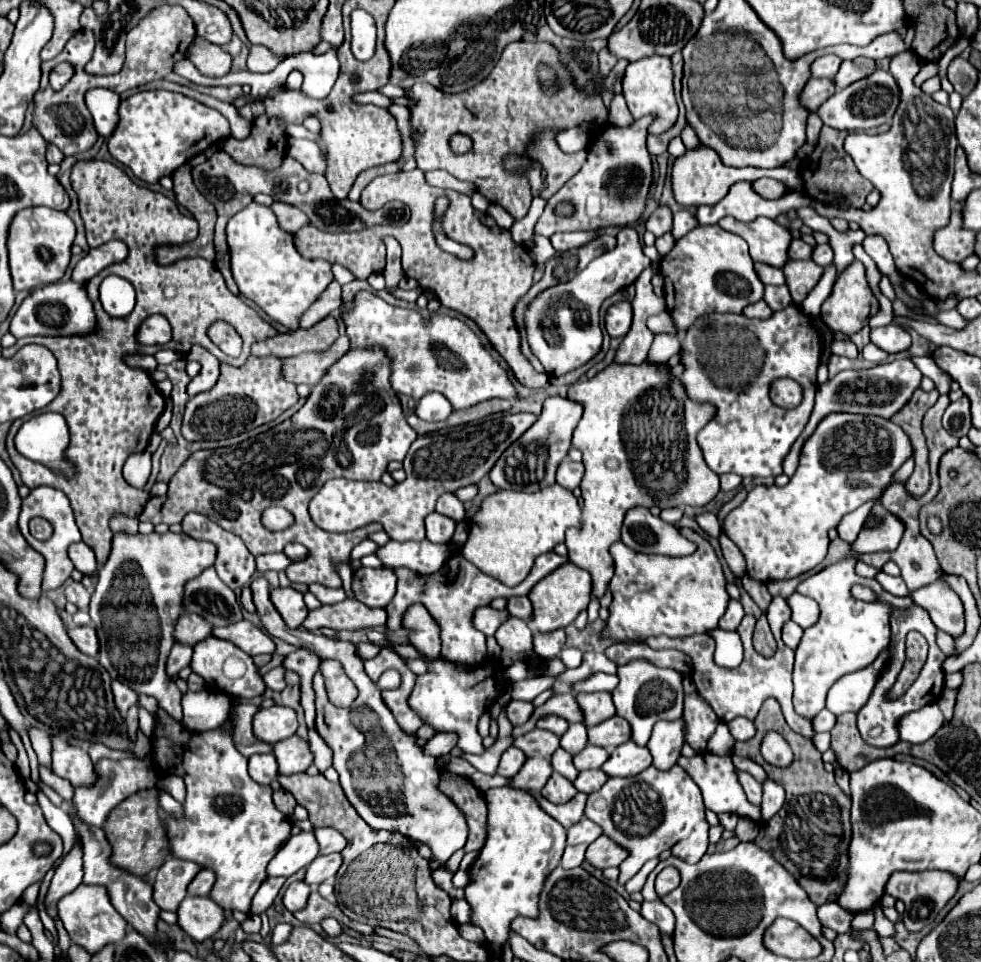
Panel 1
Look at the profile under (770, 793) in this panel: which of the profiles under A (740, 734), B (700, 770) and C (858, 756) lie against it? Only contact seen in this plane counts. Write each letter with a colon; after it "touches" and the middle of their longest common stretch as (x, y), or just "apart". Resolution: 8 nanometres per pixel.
A: apart
B: touches (761, 813)
C: apart

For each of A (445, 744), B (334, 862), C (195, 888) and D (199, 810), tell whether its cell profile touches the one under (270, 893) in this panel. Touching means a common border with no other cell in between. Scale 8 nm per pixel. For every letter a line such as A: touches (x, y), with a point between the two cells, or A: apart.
A: apart
B: apart
C: apart
D: touches (256, 892)

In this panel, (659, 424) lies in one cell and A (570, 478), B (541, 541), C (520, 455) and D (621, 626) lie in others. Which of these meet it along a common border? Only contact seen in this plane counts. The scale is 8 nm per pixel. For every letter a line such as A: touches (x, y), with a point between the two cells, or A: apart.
A: touches (583, 473)
B: touches (574, 527)
C: touches (580, 417)
D: touches (613, 562)

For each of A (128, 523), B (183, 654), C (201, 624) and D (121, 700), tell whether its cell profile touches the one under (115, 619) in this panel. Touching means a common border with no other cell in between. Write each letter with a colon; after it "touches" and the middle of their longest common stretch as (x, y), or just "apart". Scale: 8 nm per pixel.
A: touches (124, 533)
B: touches (166, 663)
C: touches (175, 626)
D: touches (126, 684)

